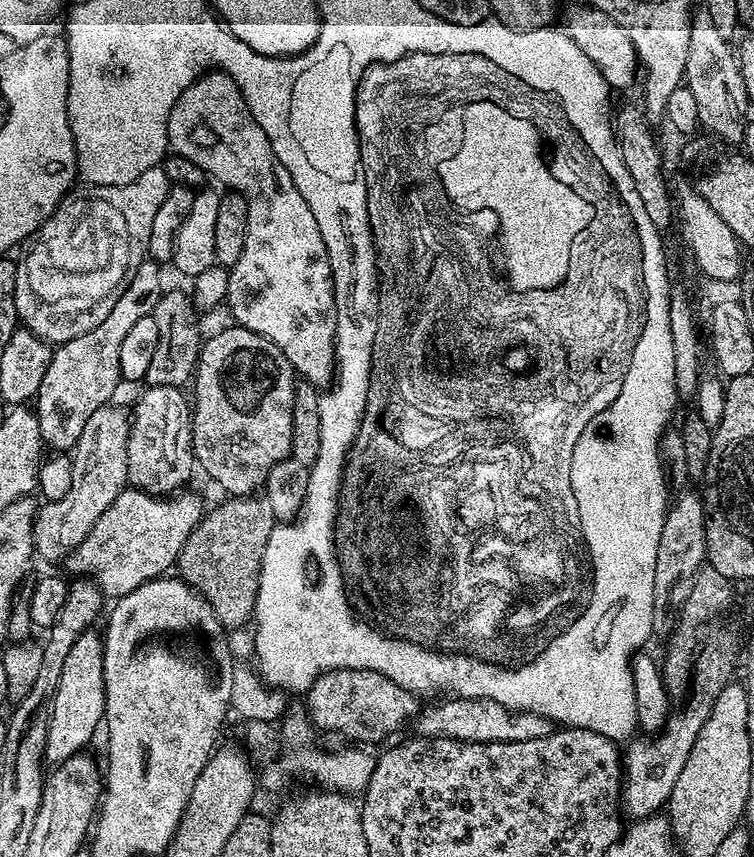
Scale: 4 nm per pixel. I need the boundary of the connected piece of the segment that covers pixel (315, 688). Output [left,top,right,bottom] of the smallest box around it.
[307,670,417,746]

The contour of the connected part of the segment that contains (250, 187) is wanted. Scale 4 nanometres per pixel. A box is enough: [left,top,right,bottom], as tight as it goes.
[168,70,338,386]

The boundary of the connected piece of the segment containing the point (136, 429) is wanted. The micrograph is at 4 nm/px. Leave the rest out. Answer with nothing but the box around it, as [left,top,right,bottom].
[126,386,192,496]

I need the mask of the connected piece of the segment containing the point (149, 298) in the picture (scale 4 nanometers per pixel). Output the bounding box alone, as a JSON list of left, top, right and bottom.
[34,259,166,454]

